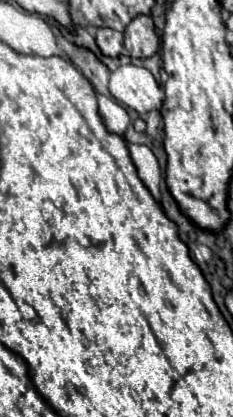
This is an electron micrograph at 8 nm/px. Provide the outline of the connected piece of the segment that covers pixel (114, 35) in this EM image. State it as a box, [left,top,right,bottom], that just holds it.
[96,28,124,58]

